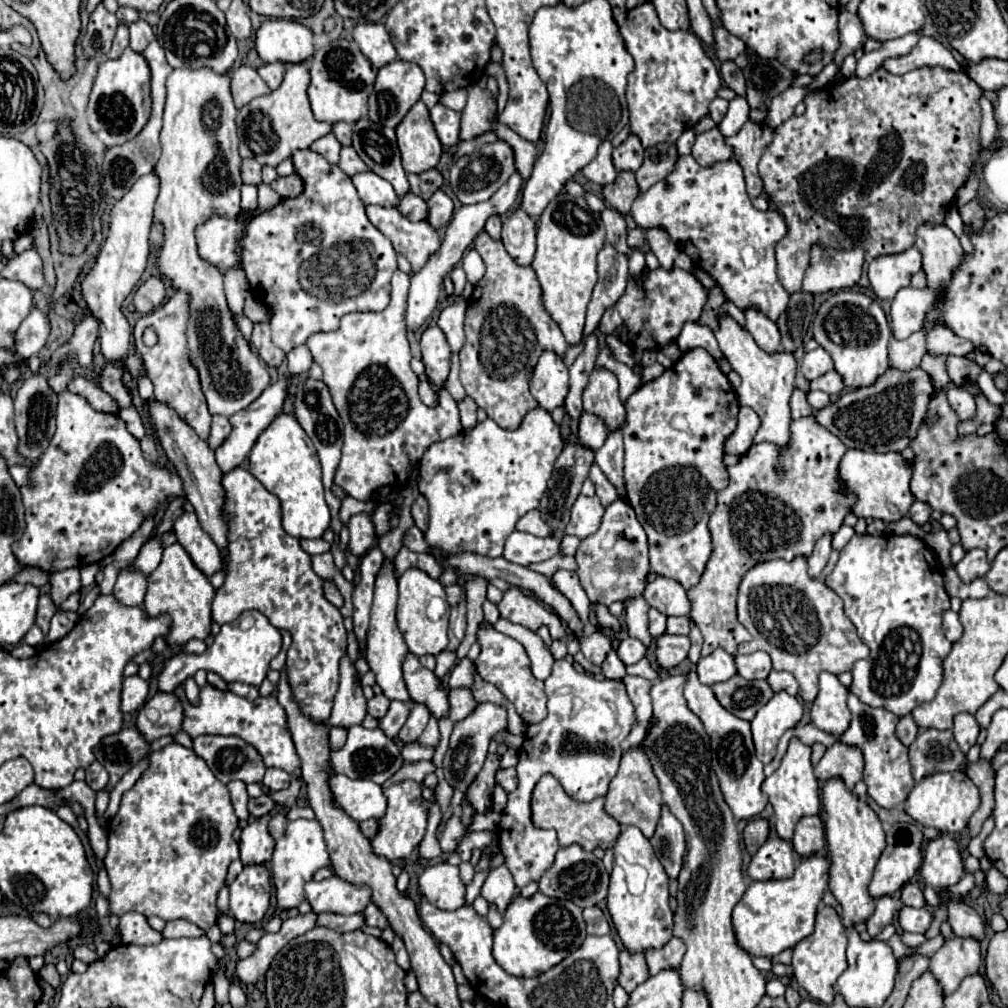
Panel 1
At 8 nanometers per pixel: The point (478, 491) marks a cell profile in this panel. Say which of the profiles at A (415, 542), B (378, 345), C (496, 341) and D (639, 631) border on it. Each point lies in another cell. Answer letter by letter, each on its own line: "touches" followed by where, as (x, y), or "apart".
A: touches (427, 542)
B: touches (437, 442)
C: touches (517, 426)
D: apart

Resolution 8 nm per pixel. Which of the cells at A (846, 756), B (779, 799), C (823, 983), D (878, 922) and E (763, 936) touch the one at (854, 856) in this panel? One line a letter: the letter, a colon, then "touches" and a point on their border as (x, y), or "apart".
A: touches (840, 780)
B: touches (821, 798)
C: touches (843, 924)
D: touches (873, 910)
E: touches (829, 870)

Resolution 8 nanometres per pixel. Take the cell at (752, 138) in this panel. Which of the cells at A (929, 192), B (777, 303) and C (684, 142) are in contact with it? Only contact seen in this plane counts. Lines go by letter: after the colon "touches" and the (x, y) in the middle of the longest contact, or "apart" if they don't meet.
A: touches (760, 159)
B: touches (744, 178)
C: apart

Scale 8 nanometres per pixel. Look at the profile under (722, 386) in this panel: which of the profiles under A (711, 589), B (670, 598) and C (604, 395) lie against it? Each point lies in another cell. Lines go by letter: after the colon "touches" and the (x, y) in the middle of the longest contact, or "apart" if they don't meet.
A: touches (710, 531)
B: touches (674, 580)
C: touches (625, 416)

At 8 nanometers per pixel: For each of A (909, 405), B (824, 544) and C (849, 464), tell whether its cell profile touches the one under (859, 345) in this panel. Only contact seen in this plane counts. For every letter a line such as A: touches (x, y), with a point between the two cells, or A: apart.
A: touches (869, 384)
B: apart
C: apart

